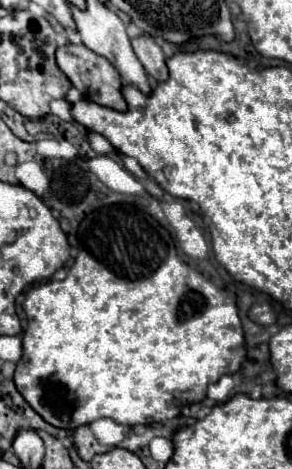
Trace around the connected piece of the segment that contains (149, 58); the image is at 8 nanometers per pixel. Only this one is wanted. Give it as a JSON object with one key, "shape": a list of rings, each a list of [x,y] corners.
{"shape":[[[137,36],[131,38],[131,46],[139,58],[139,62],[143,64],[145,72],[149,76],[153,76],[157,82],[167,80],[167,66],[165,66],[165,56],[161,46],[151,38],[151,36]]]}

